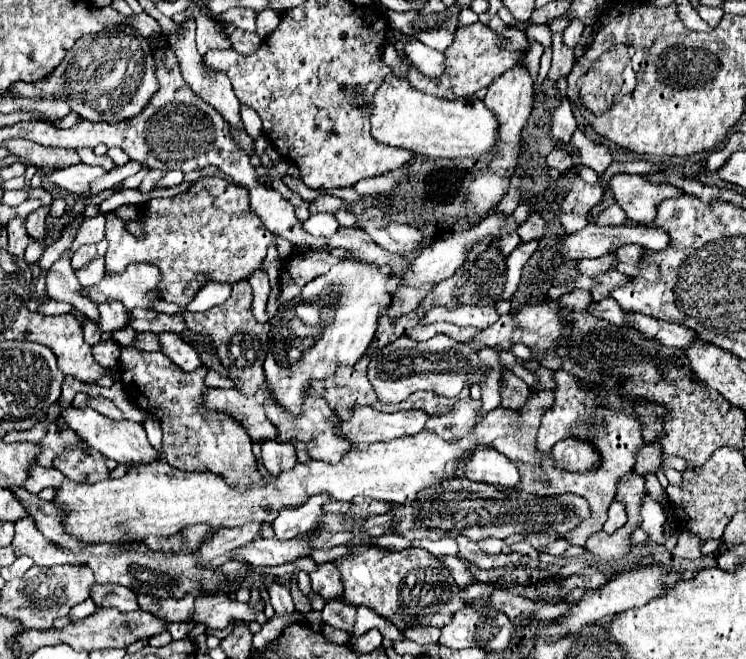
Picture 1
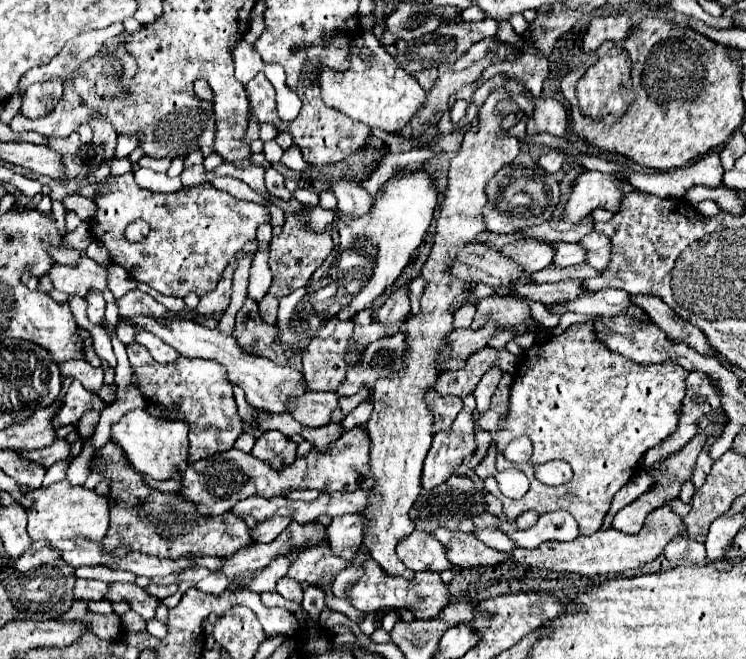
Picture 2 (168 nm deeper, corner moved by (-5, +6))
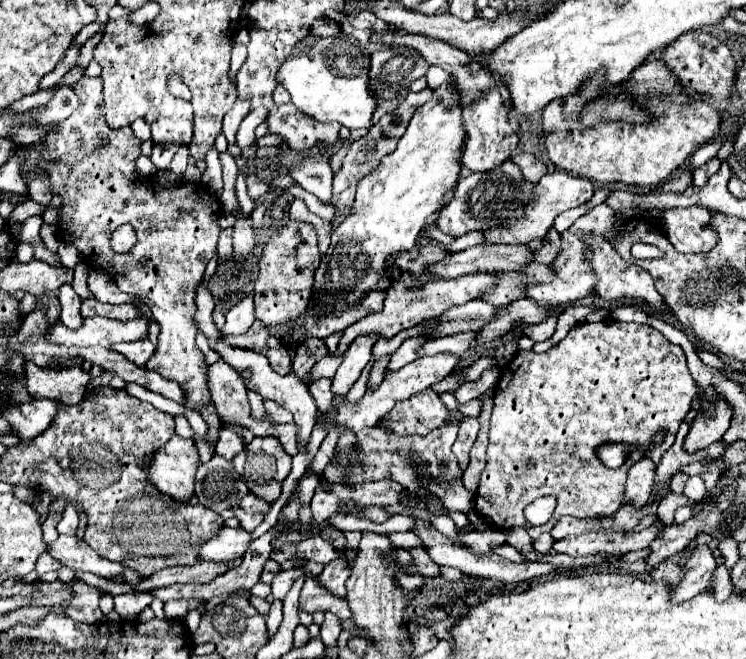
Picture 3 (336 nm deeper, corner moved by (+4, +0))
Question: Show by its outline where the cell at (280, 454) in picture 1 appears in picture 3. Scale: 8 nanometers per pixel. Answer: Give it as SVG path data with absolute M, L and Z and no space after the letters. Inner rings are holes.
M254 438L234 460L234 470L238 472L238 476L246 482L248 490L266 500L268 504L274 504L278 500L278 496L282 494L282 482L284 478L290 474L292 468L292 456L284 452L282 444L276 438Z

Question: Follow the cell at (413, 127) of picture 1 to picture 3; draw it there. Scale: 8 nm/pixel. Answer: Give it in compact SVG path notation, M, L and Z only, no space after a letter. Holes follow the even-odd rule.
M346 34L320 38L300 54L290 54L280 64L278 84L290 94L290 102L318 122L338 122L350 130L370 128L374 98L368 92L370 56L358 50L358 40Z

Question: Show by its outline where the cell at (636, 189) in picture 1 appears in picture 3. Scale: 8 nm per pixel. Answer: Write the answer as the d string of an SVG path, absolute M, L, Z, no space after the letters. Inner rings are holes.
M566 172L546 174L534 186L534 202L524 206L522 218L516 218L516 222L510 224L510 226L492 226L492 228L486 228L486 230L480 230L480 234L492 244L522 246L522 244L530 244L532 240L542 240L546 236L548 228L552 228L552 222L560 212L566 212L570 208L586 204L592 198L592 194L594 194L594 184L586 178L576 178L576 176L570 176Z

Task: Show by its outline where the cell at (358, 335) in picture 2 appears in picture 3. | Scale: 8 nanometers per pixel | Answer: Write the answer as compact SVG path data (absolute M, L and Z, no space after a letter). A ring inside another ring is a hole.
M332 354L324 356L320 362L314 364L314 370L310 372L308 380L304 380L304 382L306 382L306 384L312 384L312 382L316 382L316 380L320 380L320 378L332 378L340 362L342 362L342 358L338 358L338 356L334 356L334 358L332 358Z

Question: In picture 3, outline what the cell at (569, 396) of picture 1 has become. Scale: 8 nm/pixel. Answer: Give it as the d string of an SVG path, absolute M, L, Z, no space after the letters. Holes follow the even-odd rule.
M582 322L576 324L560 344L552 346L544 354L518 350L510 364L504 366L502 378L496 386L494 412L490 420L488 462L482 470L474 498L476 512L486 516L486 520L496 528L524 528L524 508L540 496L554 496L558 506L550 522L544 524L544 532L550 532L550 528L554 528L564 514L584 520L614 516L624 496L630 466L642 460L646 454L636 452L626 458L622 468L610 470L598 460L596 448L606 442L648 444L652 436L664 428L664 442L652 450L652 460L658 464L662 454L674 444L674 436L690 410L694 396L698 396L698 386L688 372L682 348L668 342L662 332L644 324Z

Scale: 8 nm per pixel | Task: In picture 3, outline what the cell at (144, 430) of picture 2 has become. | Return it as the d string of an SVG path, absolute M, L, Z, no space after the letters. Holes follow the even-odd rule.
M174 434L150 460L148 476L162 494L186 504L194 496L198 466L200 456L194 442Z

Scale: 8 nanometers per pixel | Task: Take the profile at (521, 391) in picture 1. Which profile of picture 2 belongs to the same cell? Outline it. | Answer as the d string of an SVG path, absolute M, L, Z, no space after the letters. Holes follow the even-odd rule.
M493 366L483 378L481 382L477 384L475 388L475 400L477 400L477 410L483 414L491 408L491 398L501 382L501 376L503 376L503 370L499 366Z

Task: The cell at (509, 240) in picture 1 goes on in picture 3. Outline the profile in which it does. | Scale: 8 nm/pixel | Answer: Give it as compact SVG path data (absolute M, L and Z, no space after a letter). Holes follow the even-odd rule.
M416 336L416 338L406 338L406 340L402 342L402 346L392 354L386 370L394 372L394 370L404 368L408 362L416 360L416 358L418 358L418 356L416 356L416 350L418 350L418 346L422 346L424 342L426 342L426 338L420 338L420 336Z

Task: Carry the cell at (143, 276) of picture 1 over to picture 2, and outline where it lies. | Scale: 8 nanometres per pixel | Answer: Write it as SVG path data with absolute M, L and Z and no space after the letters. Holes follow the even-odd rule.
M85 254L81 256L77 266L61 266L55 264L49 272L47 272L53 280L53 286L65 294L77 294L77 296L85 296L89 290L107 290L107 280L109 280L109 272L107 266L97 264L95 260L87 258Z

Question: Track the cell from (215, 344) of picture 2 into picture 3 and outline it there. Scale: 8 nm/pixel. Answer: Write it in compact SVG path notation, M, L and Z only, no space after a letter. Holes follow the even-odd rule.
M84 318L80 328L66 328L64 324L54 324L46 332L46 340L52 344L64 344L64 346L104 346L110 348L118 342L136 342L142 340L148 332L148 322L144 318L138 320L110 320L110 318Z

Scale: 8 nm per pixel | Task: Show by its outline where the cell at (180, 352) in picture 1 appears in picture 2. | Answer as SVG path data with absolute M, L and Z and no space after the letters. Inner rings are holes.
M141 330L135 336L135 340L139 344L143 344L157 362L175 362L179 358L179 352L177 350L171 350L171 346L167 346L161 338L155 338L155 334L151 334L147 330Z

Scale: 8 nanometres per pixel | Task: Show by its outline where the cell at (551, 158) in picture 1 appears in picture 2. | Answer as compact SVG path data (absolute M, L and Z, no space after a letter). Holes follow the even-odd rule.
M545 150L541 156L539 156L539 164L545 172L559 172L563 168L563 160L565 160L565 154L563 150Z

